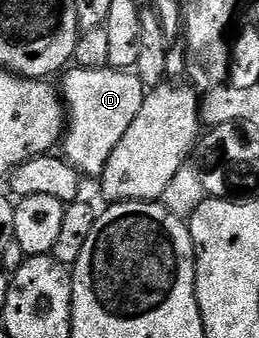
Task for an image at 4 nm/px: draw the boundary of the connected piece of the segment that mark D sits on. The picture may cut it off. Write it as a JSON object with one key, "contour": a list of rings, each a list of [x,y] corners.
{"contour":[[[73,66],[64,76],[65,81],[59,84],[67,113],[67,127],[63,133],[64,159],[74,164],[82,177],[99,178],[107,166],[107,158],[111,158],[111,150],[119,146],[131,122],[135,122],[135,114],[139,114],[143,106],[147,89],[133,70]]]}

